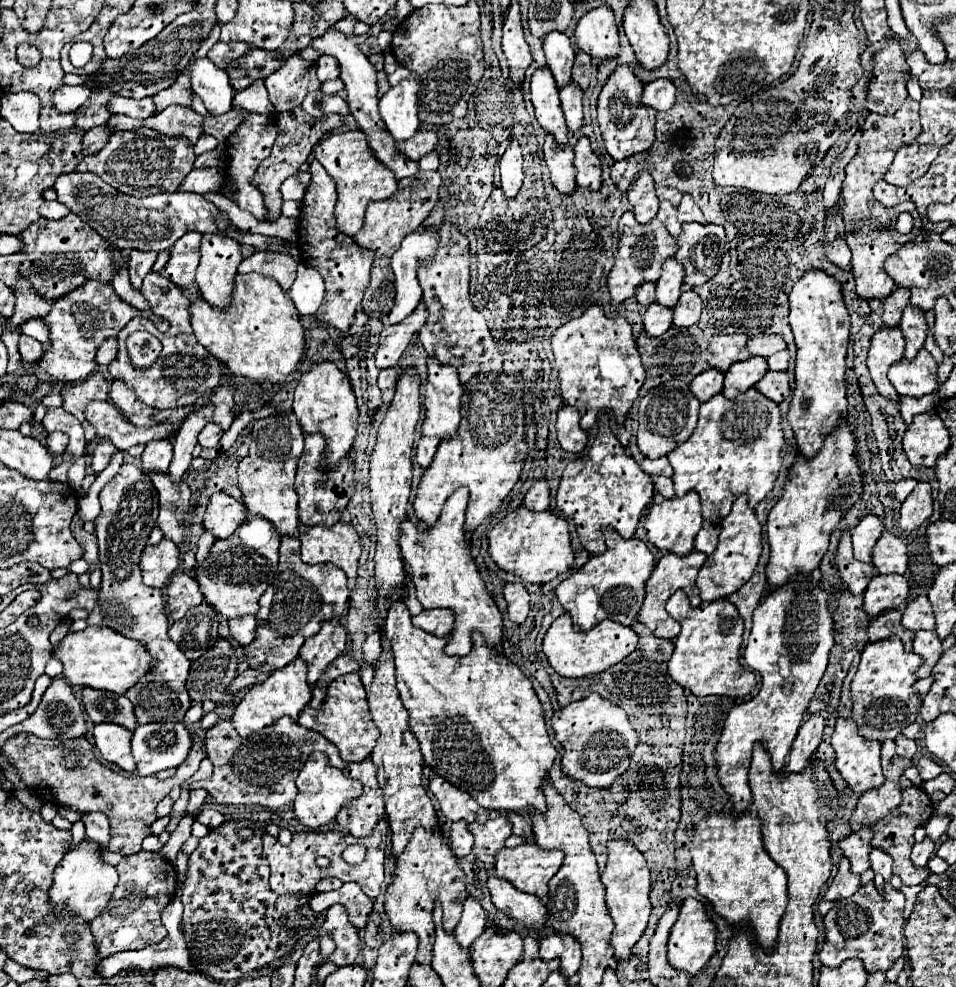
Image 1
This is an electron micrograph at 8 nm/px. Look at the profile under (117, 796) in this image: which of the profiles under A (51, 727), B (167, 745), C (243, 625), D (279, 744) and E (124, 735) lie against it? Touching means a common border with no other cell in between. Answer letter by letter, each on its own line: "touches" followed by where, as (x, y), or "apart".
A: touches (51, 738)
B: touches (188, 753)
C: apart
D: touches (204, 748)
E: touches (97, 753)

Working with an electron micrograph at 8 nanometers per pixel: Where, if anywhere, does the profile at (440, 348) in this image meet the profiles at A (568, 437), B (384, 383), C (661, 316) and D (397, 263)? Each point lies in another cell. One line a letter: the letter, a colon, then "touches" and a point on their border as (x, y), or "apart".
A: apart
B: apart
C: apart
D: touches (424, 262)

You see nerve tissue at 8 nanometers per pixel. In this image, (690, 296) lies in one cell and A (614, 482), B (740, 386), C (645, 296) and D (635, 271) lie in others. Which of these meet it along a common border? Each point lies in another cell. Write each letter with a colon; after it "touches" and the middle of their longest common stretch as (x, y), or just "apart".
A: apart
B: apart
C: apart
D: apart

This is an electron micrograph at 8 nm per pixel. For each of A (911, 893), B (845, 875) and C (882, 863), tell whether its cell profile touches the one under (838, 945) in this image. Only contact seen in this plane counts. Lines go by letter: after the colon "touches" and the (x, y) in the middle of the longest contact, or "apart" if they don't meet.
A: touches (904, 904)
B: touches (849, 895)
C: touches (877, 889)

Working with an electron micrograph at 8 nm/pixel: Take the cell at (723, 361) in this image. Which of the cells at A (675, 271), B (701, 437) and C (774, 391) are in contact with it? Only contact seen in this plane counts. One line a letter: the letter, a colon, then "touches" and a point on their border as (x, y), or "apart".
A: apart
B: apart
C: apart

